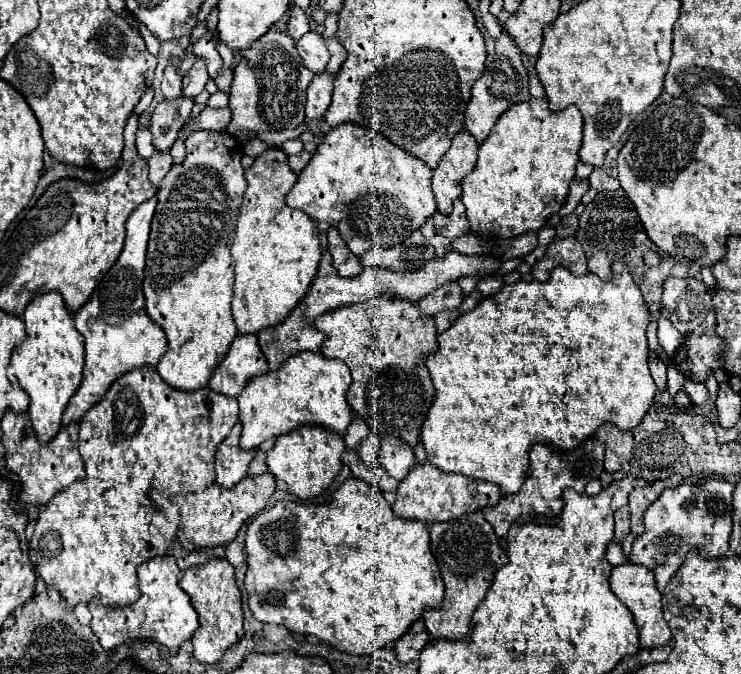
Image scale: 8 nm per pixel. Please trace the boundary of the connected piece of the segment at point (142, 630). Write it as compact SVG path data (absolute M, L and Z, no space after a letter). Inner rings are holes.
M172 551L166 555L158 555L148 559L138 567L138 581L140 581L140 597L136 603L126 607L106 607L100 603L98 597L92 597L88 609L92 613L90 627L98 635L102 647L116 647L124 641L134 637L154 637L160 645L166 645L172 651L178 651L180 643L190 639L198 629L198 613L194 611L188 593L182 591L180 583L180 569L176 565L176 557Z

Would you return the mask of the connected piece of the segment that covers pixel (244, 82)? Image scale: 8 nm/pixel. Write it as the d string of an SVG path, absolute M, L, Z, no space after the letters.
M270 27L260 39L252 41L248 49L240 51L240 63L234 69L234 79L230 85L230 111L232 123L228 125L228 133L236 133L242 129L248 131L282 131L294 129L304 121L304 103L306 103L306 87L312 81L314 73L304 67L292 37L288 31Z

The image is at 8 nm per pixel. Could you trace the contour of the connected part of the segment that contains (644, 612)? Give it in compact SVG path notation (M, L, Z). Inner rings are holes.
M624 563L624 565L614 567L612 575L610 575L610 589L632 611L634 623L640 633L640 647L642 649L664 647L672 641L672 631L664 619L662 605L660 605L660 591L656 589L654 575L652 575L652 571L648 571L648 567L634 565L634 563Z

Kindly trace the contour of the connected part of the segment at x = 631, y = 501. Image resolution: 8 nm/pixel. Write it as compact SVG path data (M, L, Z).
M650 483L644 487L634 487L634 491L630 491L628 495L628 509L630 509L630 521L632 521L632 535L638 537L644 533L644 521L642 515L646 511L646 507L660 497L664 485L660 483Z

